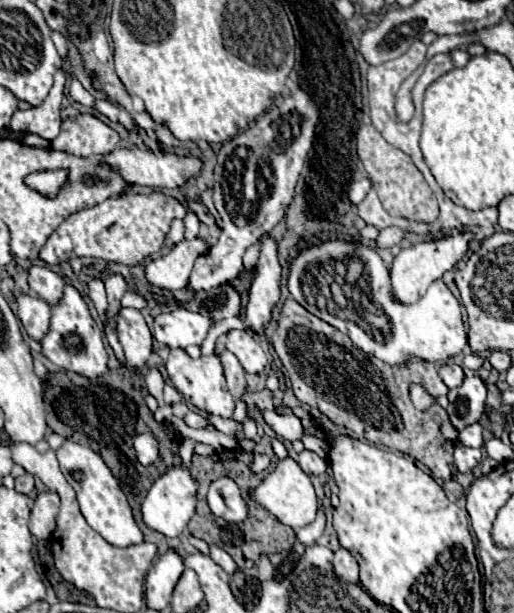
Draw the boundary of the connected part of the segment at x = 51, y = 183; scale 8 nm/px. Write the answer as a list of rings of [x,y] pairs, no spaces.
[[[59,169],[59,171],[47,171],[47,173],[31,173],[25,181],[27,181],[27,185],[33,185],[39,193],[55,197],[57,191],[61,189],[61,185],[65,183],[65,177],[67,177],[67,173],[63,169]]]

